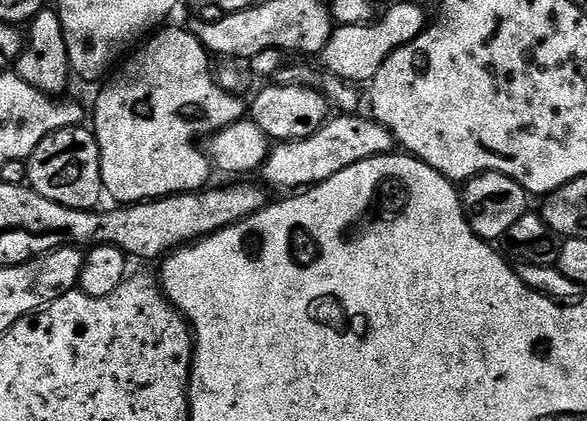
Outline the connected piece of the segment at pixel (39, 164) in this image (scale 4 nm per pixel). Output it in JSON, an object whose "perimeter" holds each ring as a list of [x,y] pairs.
{"perimeter":[[[83,125],[66,126],[62,130],[56,130],[34,148],[34,152],[28,157],[29,180],[27,185],[37,190],[46,200],[54,200],[71,210],[96,210],[99,207],[100,197],[105,197],[104,176],[100,163],[100,145],[95,133],[91,129],[84,130]]]}

